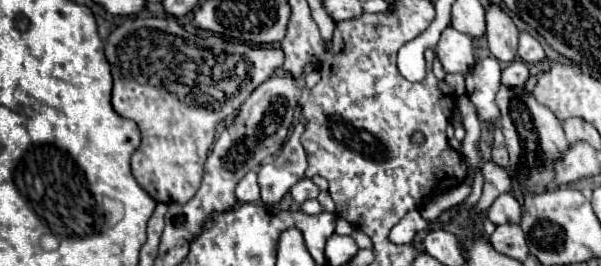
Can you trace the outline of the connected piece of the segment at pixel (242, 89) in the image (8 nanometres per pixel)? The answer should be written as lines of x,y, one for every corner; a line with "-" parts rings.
136,17
124,21
110,33
104,55
114,79
112,107
120,117
132,119
142,131
142,143
130,163
132,175
138,185
160,203
186,203
194,197
202,183
208,149
214,143
216,123
236,113
250,93
284,63
280,49
252,47
218,35
200,39
184,31
172,17

